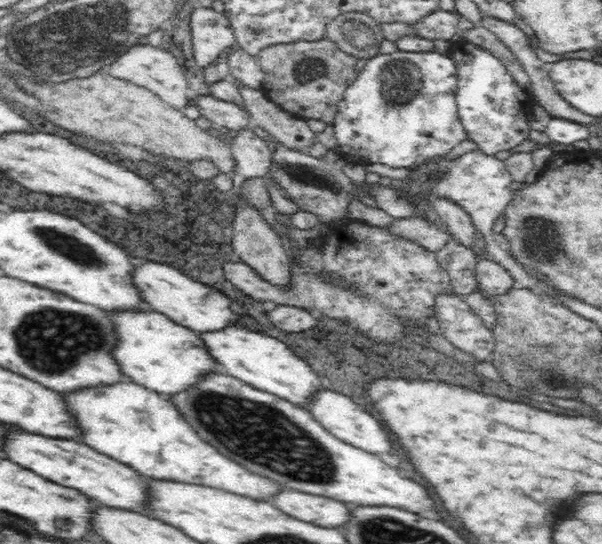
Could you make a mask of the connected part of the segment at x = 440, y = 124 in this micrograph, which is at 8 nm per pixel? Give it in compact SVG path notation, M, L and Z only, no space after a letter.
M401 52L379 54L366 60L366 64L340 100L333 131L337 151L351 163L379 163L393 168L417 166L428 158L451 152L455 146L469 139L463 127L456 103L458 72L447 54L429 52Z

